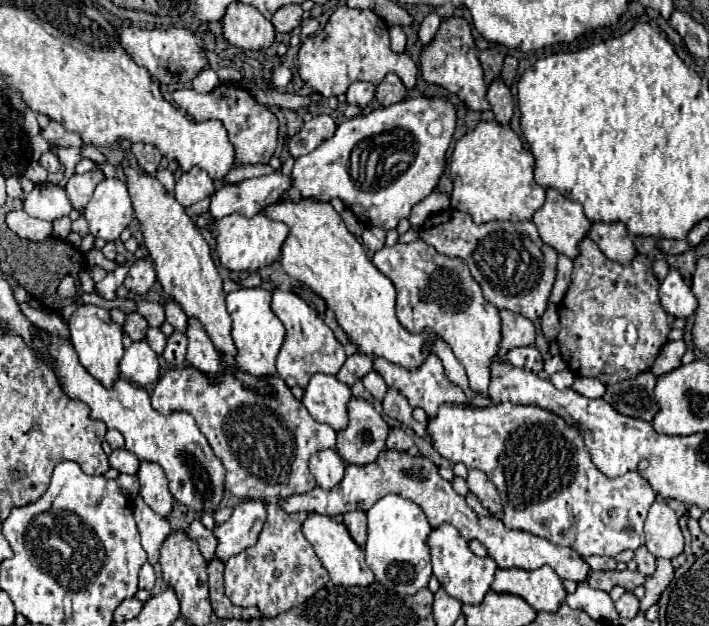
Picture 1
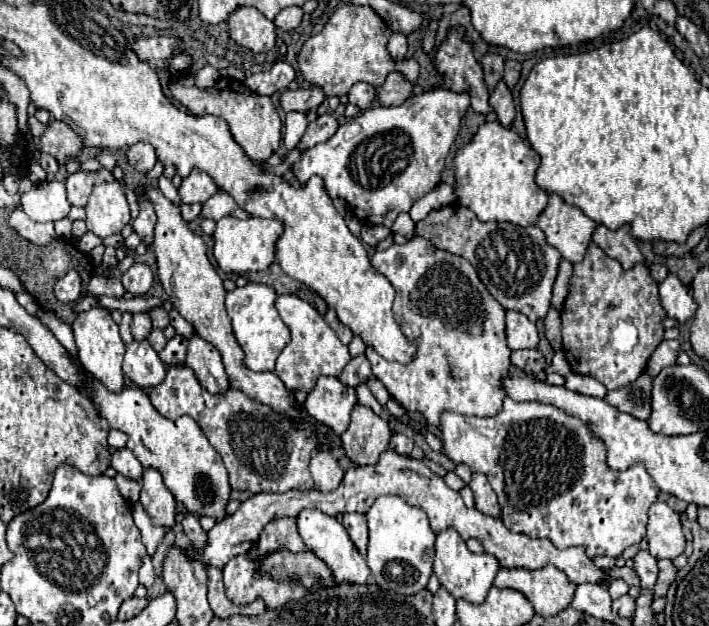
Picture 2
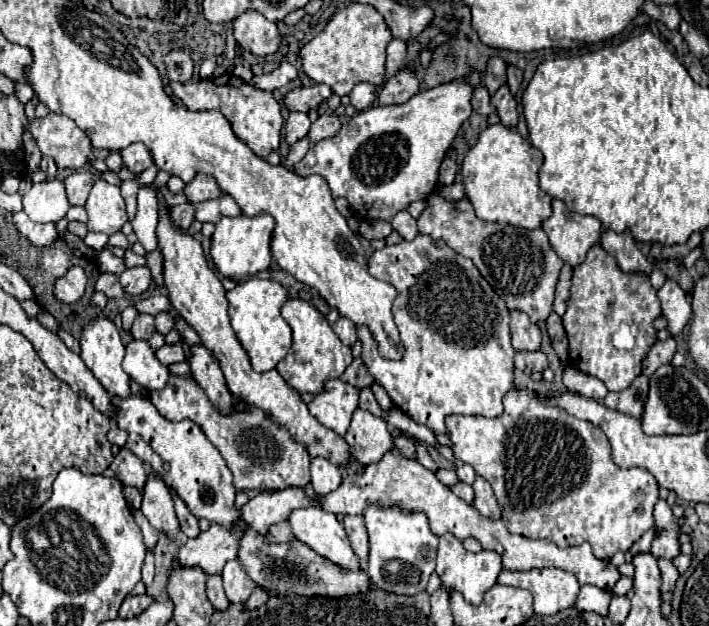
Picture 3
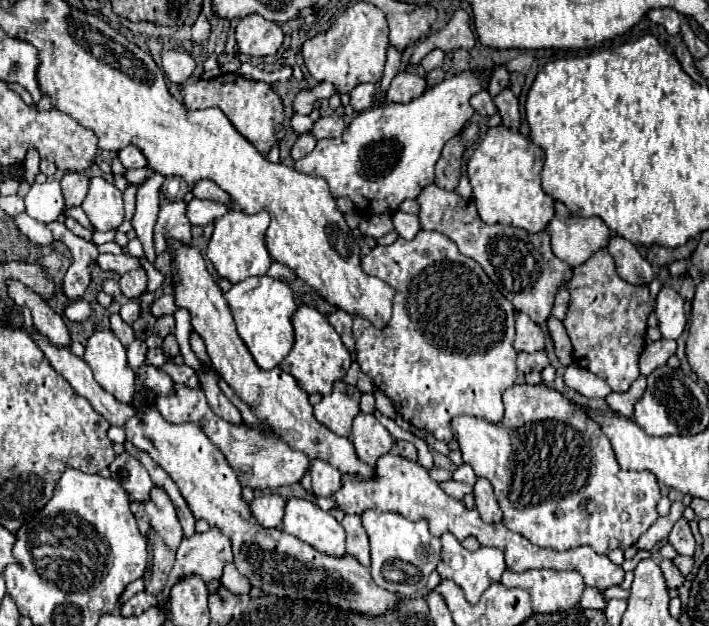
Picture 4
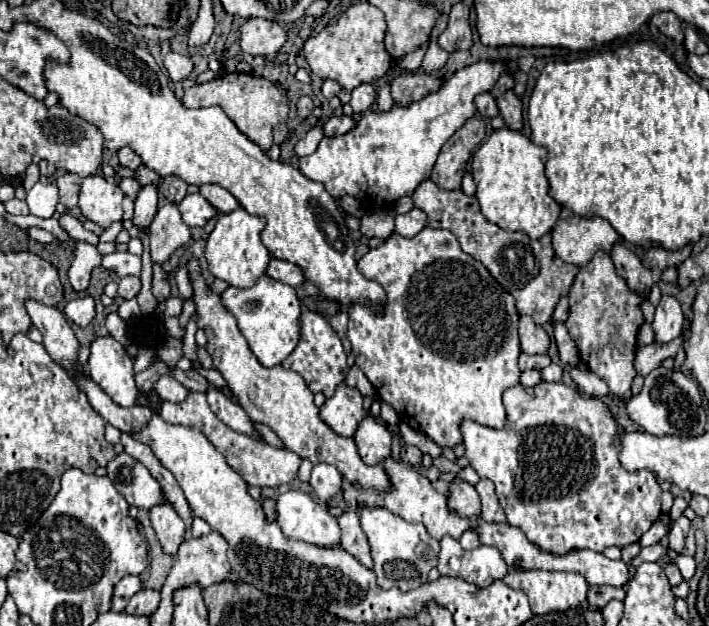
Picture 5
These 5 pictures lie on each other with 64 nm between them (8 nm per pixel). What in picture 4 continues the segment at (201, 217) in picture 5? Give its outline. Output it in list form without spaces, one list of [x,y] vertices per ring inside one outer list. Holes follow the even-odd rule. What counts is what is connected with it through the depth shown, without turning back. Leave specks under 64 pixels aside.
[[[192,198],[190,202],[186,202],[186,216],[188,216],[190,224],[196,224],[196,226],[206,226],[210,222],[216,222],[226,212],[228,212],[228,206],[212,202],[212,200]]]

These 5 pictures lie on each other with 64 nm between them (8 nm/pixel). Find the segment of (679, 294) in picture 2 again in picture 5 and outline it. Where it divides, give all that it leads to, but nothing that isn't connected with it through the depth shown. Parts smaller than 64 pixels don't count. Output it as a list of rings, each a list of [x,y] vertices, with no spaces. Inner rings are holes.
[[[662,296],[652,320],[654,340],[660,344],[674,340],[682,332],[682,322],[684,322],[684,316],[682,316],[678,300],[672,296]]]

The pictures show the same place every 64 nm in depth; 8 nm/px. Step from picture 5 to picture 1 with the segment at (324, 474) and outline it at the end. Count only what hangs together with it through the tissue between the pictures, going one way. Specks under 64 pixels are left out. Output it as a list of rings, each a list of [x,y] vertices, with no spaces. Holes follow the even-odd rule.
[[[320,450],[310,458],[310,472],[314,474],[320,488],[332,490],[344,476],[344,462],[336,450]]]

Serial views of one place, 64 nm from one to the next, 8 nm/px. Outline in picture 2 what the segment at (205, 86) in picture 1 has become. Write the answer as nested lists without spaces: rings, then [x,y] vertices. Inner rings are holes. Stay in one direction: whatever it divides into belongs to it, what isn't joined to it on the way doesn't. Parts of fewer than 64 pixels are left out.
[[[206,64],[198,74],[196,74],[196,86],[198,88],[210,88],[220,77],[218,70],[210,64]]]

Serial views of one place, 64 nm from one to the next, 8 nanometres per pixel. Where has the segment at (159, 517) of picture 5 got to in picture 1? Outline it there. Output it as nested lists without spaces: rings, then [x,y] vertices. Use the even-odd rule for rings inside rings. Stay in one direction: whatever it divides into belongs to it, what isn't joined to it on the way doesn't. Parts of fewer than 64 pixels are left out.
[[[142,462],[138,470],[138,482],[140,482],[140,496],[142,500],[160,516],[168,518],[172,512],[172,494],[168,492],[168,480],[164,476],[164,470],[154,462]]]

